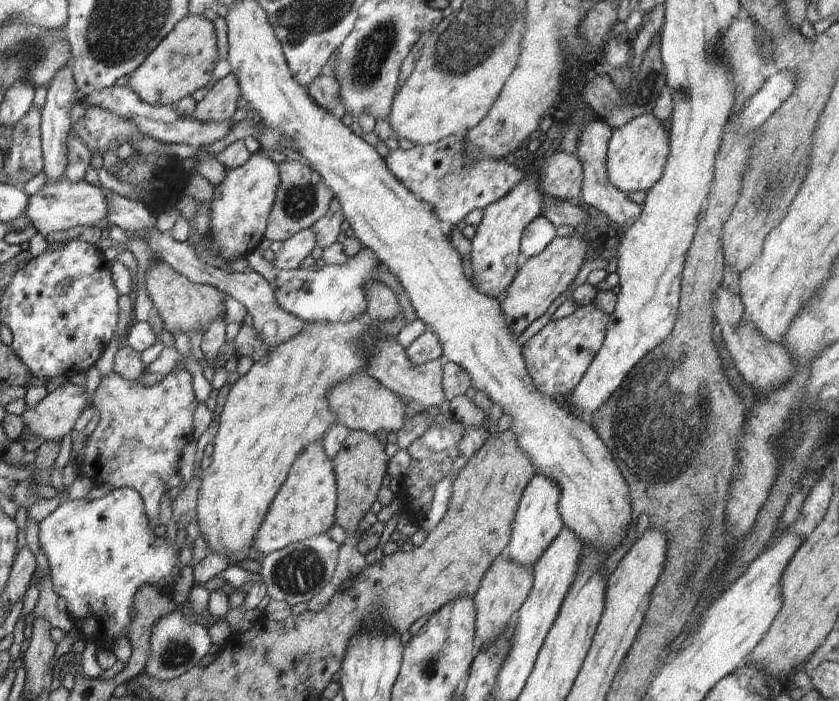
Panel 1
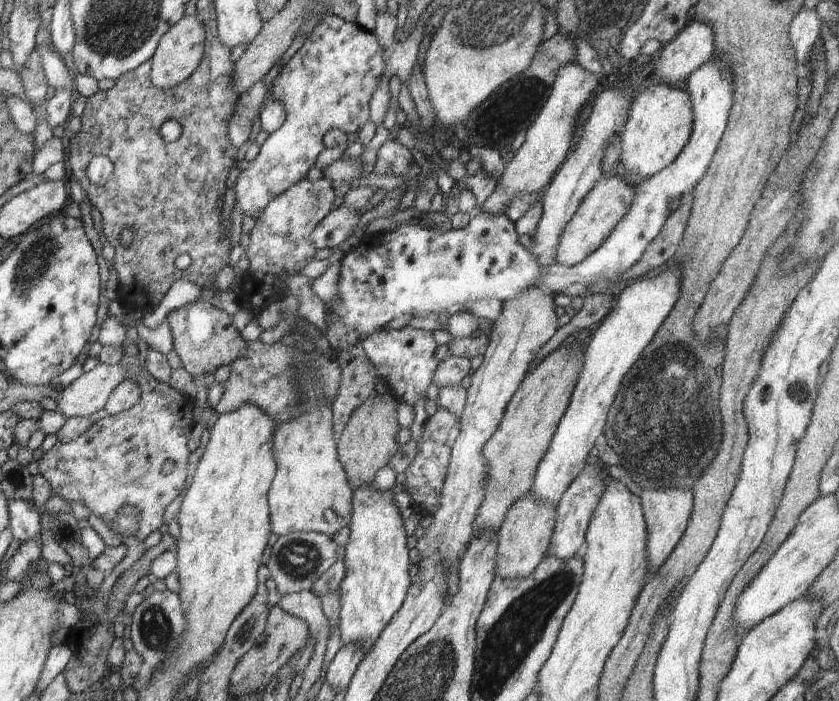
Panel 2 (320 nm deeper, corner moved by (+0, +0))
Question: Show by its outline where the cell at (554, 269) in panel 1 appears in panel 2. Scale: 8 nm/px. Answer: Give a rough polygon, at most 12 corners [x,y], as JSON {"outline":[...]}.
{"outline":[[600,177],[565,226],[557,262],[596,252],[630,210],[636,186]]}

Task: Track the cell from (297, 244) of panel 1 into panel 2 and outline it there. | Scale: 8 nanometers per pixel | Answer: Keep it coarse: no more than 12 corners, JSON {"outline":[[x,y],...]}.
{"outline":[[341,205],[310,232],[314,248],[340,247],[359,214]]}

